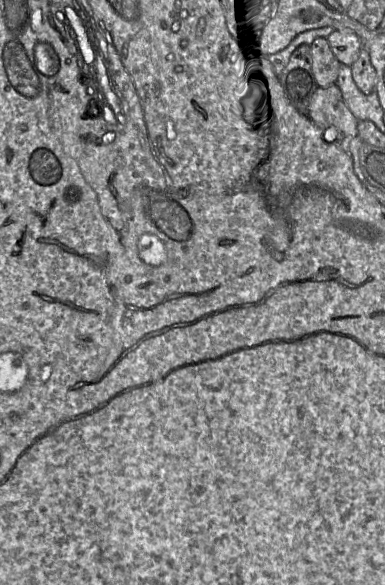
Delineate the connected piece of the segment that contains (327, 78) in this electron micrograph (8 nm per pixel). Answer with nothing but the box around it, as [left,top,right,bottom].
[310,37,341,88]

